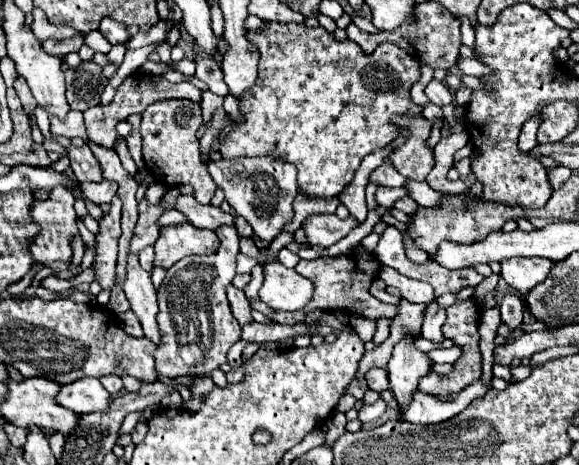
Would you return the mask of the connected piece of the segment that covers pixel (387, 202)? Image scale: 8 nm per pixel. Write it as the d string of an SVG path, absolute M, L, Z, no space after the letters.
M378 186L378 192L376 192L376 204L378 206L384 206L386 210L392 208L392 204L402 198L402 196L408 196L404 188L384 188L384 186Z

